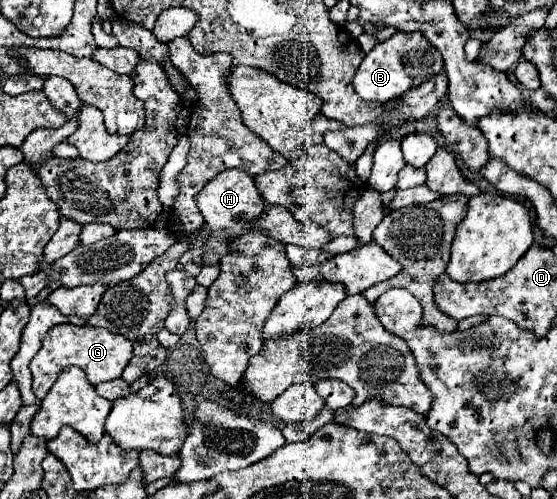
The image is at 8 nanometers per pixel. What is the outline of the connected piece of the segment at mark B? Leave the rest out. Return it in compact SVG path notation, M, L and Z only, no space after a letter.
M419 31L413 33L395 33L391 39L377 43L373 47L373 51L369 51L363 59L363 63L359 65L355 79L353 79L353 87L359 93L361 99L365 101L391 101L415 87L419 87L421 83L427 83L427 79L439 75L439 71L443 71L445 63L443 57L439 55L439 51L435 47L431 47L431 43L427 43L427 39L423 35L419 35Z

